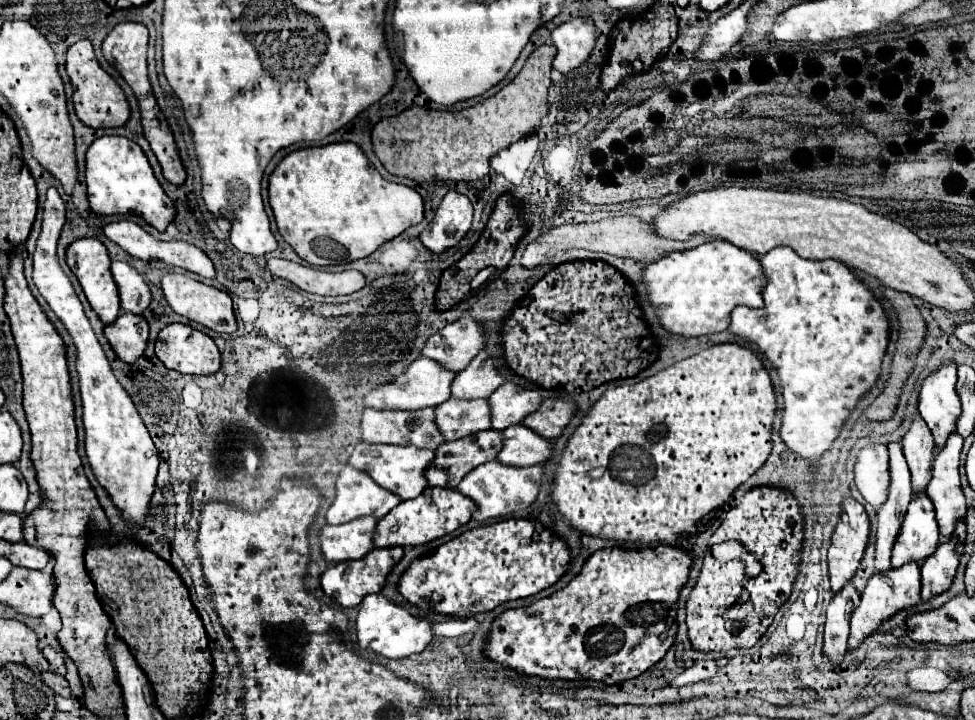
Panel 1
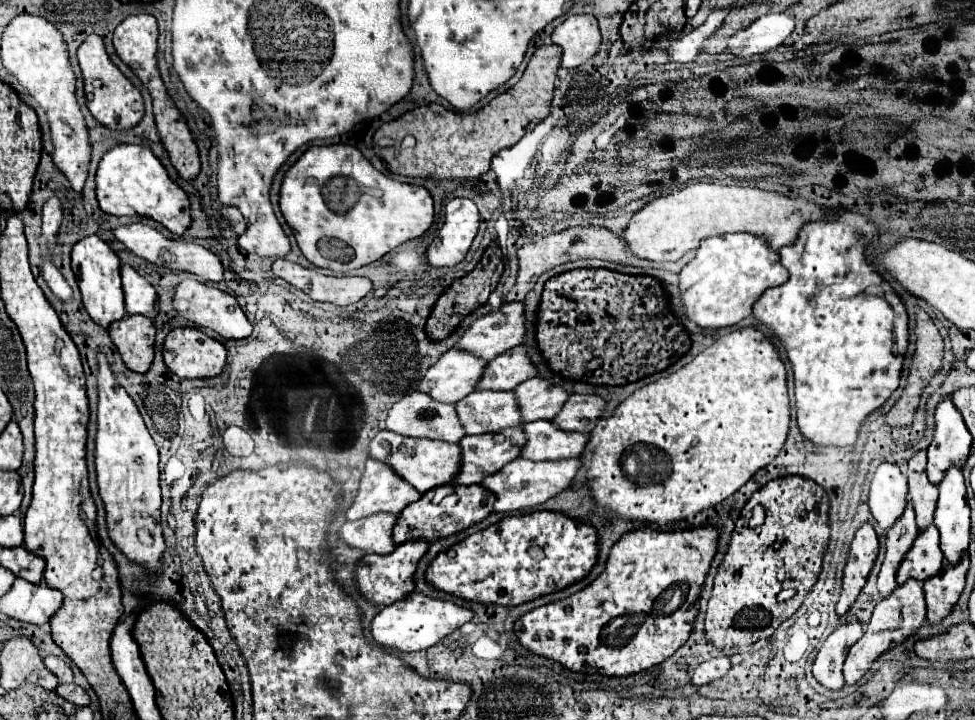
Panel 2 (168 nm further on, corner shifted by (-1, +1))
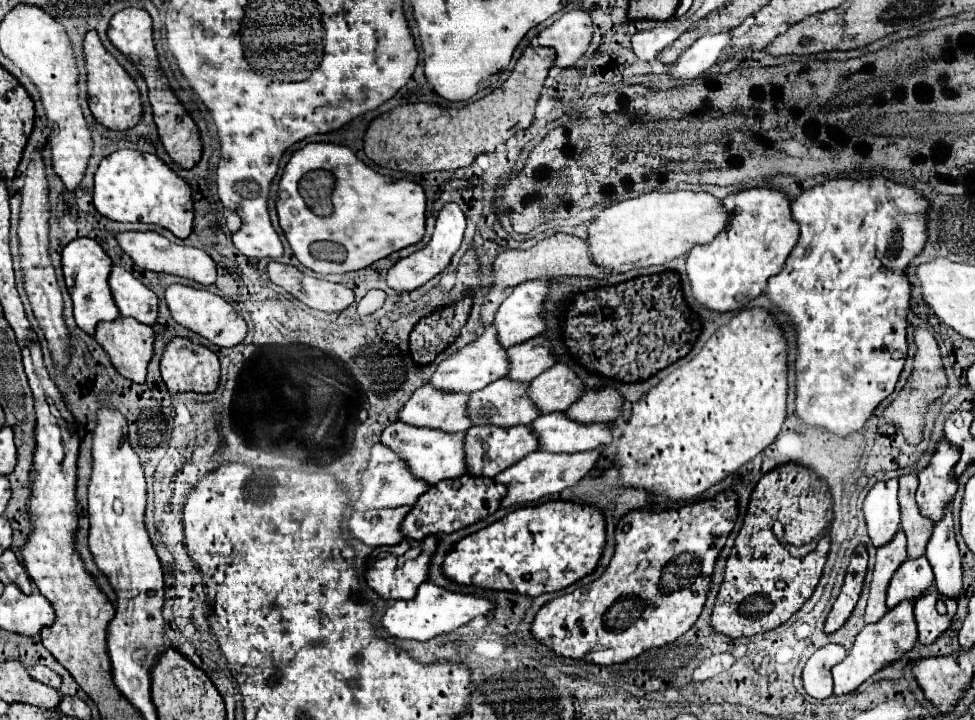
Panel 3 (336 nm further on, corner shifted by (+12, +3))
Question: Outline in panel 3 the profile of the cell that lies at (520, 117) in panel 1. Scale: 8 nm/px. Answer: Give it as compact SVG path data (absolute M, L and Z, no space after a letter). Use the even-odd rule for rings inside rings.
M528 45L520 59L516 61L514 71L506 79L506 83L498 89L494 89L490 95L462 107L462 109L448 109L448 107L438 107L434 103L408 103L400 105L380 117L376 117L366 135L364 135L364 153L368 155L370 161L374 161L380 167L390 167L396 171L412 173L412 175L422 175L422 173L432 173L432 171L454 171L472 165L472 161L480 153L494 151L496 145L506 143L510 137L514 137L518 131L524 131L530 127L534 121L534 107L540 97L544 79L548 75L548 69L554 65L554 51L550 47L532 47Z

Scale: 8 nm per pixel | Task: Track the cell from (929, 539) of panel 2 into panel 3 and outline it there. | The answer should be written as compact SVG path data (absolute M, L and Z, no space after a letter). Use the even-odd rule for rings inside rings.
M924 555L916 559L906 559L896 569L890 581L886 605L892 607L904 599L914 601L916 597L920 597L920 593L924 593L924 589L930 589L932 583L934 583L934 573Z

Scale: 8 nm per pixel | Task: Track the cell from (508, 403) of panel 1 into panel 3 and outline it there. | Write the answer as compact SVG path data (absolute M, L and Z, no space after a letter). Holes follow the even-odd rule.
M556 363L554 367L550 367L528 383L528 397L540 413L564 411L580 395L580 379L564 363Z

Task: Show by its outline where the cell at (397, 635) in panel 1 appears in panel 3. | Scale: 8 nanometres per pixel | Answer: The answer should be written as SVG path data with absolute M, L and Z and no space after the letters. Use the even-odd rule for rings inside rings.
M424 581L418 587L418 593L414 599L394 601L384 611L380 623L382 623L386 633L390 633L392 637L396 637L400 641L404 641L404 639L428 641L440 633L450 633L450 631L458 629L460 625L468 623L470 619L474 619L478 615L486 615L492 607L494 607L494 603L490 603L486 599L478 599L478 597L472 597L468 593L452 593L452 591L446 591L442 587L436 587L432 581Z

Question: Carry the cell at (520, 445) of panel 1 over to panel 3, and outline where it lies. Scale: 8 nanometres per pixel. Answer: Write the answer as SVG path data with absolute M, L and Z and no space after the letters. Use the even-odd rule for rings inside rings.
M562 413L540 415L530 423L538 439L540 451L550 453L576 453L596 449L602 443L610 443L610 423L582 425L570 421Z

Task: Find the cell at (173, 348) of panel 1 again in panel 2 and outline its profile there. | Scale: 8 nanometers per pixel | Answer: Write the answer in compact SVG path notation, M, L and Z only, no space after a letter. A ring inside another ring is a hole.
M175 329L163 345L165 365L179 379L207 379L223 373L225 347L199 329Z

